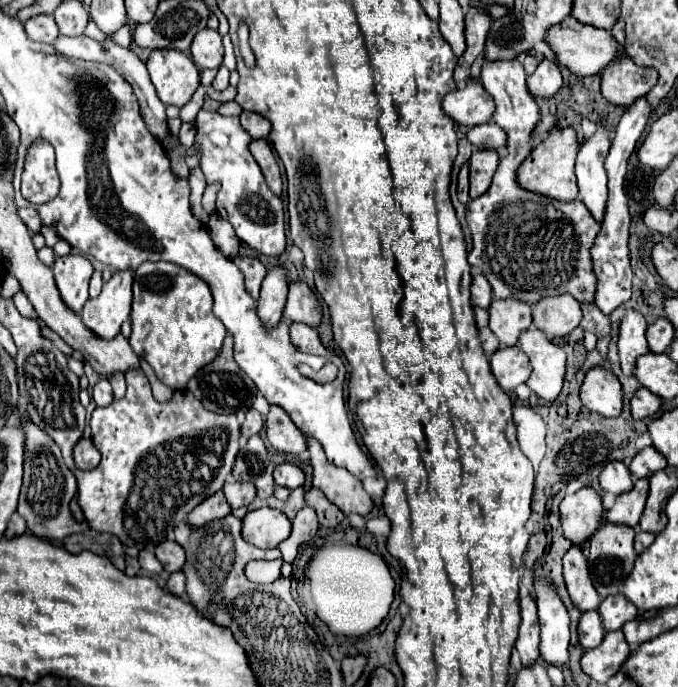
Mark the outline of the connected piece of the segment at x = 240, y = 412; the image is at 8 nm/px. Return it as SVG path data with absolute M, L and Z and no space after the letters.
M226 335L224 345L220 355L208 363L206 367L202 367L188 383L188 389L196 395L196 399L200 399L200 403L208 409L208 411L216 411L216 413L236 413L240 419L244 417L244 413L252 407L252 401L256 397L256 385L252 383L252 379L240 371L238 363L232 357L232 335Z

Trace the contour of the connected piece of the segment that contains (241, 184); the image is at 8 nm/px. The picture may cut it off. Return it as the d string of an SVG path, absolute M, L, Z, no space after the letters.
M202 109L196 117L196 125L198 125L196 145L202 151L200 169L208 185L220 183L216 199L218 215L232 223L242 243L246 243L248 247L252 247L262 255L280 257L286 249L284 205L282 199L268 189L258 163L248 151L248 143L252 141L252 137L242 129L238 117L222 117L214 111Z

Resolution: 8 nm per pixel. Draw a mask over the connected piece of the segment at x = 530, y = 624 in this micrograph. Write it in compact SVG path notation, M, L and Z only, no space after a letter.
M524 597L520 601L520 615L521 623L514 647L520 653L522 667L532 667L540 657L540 631L536 619L536 601L532 597Z

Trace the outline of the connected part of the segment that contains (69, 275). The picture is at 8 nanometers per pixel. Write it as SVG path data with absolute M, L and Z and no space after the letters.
M70 253L64 257L56 257L56 263L52 269L64 303L72 311L80 313L80 307L88 299L88 281L94 273L92 263L84 255Z

